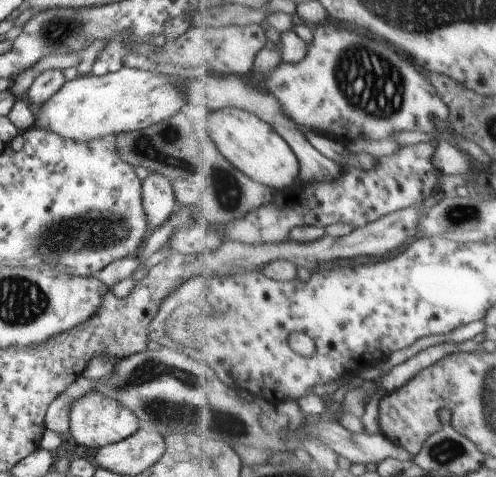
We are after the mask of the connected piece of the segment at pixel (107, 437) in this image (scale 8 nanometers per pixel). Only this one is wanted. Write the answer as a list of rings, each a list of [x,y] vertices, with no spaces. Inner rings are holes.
[[[88,392],[82,398],[72,402],[70,408],[70,434],[72,434],[77,445],[98,450],[108,444],[122,442],[132,436],[140,428],[140,420],[136,414],[132,414],[130,408],[122,406],[116,400],[106,398],[100,392]]]

